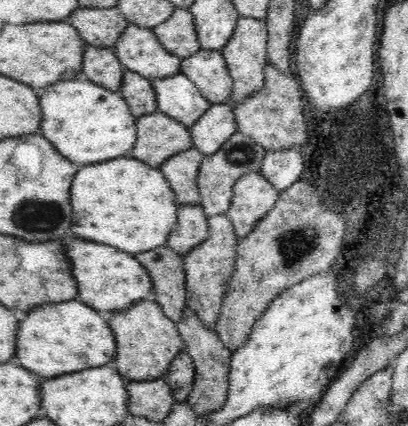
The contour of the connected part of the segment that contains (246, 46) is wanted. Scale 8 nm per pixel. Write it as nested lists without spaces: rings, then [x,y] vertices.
[[[239,16],[230,40],[227,40],[223,49],[220,49],[225,62],[227,62],[231,80],[233,80],[232,97],[229,102],[231,106],[243,103],[253,93],[263,89],[263,84],[265,84],[265,65],[270,62],[267,55],[267,38],[266,20]]]

